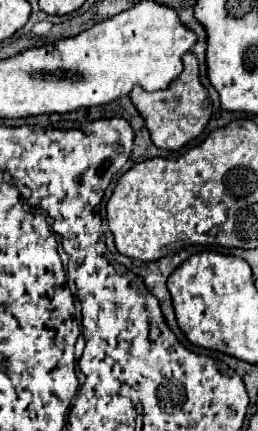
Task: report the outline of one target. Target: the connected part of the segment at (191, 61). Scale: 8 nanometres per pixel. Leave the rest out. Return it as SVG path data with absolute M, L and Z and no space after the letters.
M194 53L184 55L184 71L180 73L178 79L174 79L174 83L170 83L168 89L164 91L154 91L148 93L144 89L134 89L130 99L136 105L136 109L140 111L140 115L146 121L146 127L150 131L152 143L164 151L178 151L182 149L188 141L196 139L202 135L204 127L210 121L212 115L212 101L208 99L208 91L204 89L204 85L200 83L200 75L198 75L198 59Z

